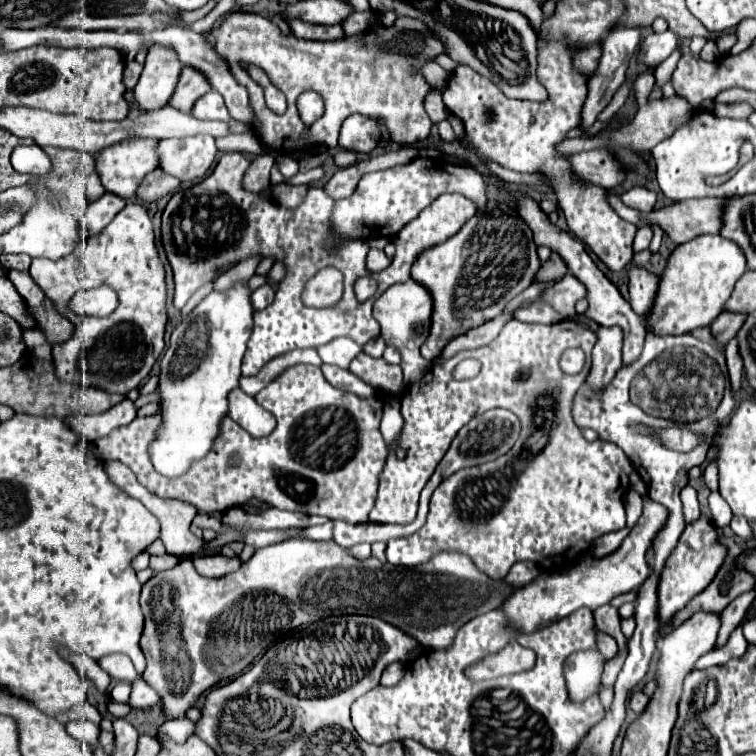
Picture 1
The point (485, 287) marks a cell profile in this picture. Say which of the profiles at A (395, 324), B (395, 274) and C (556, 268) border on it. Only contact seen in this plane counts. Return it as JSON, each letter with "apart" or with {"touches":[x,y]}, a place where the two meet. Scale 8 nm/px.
{"A":{"touches":[431,318]},"B":{"touches":[440,242]},"C":{"touches":[537,272]}}

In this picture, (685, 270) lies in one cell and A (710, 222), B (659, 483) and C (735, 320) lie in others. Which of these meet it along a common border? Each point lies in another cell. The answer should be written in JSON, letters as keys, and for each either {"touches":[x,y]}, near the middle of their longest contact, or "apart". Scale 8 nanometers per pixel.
{"A":{"touches":[698,236]},"B":{"touches":[664,333]},"C":{"touches":[715,317]}}

